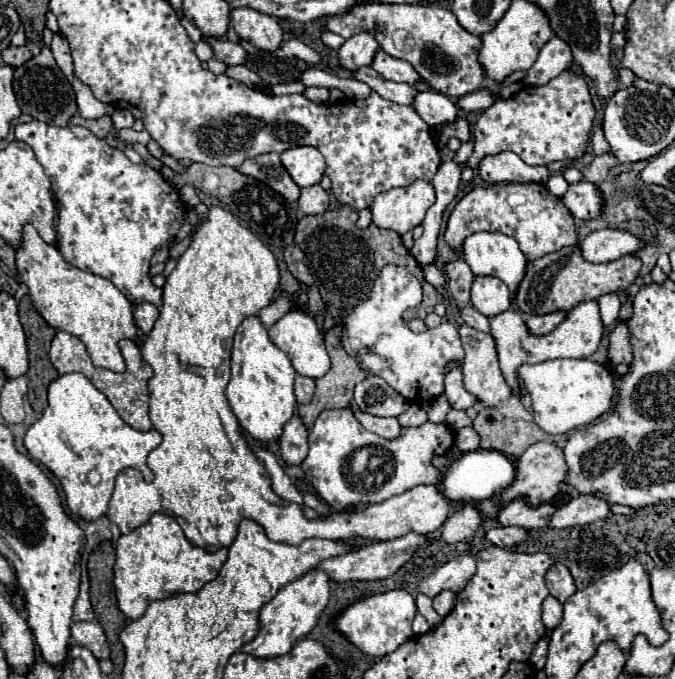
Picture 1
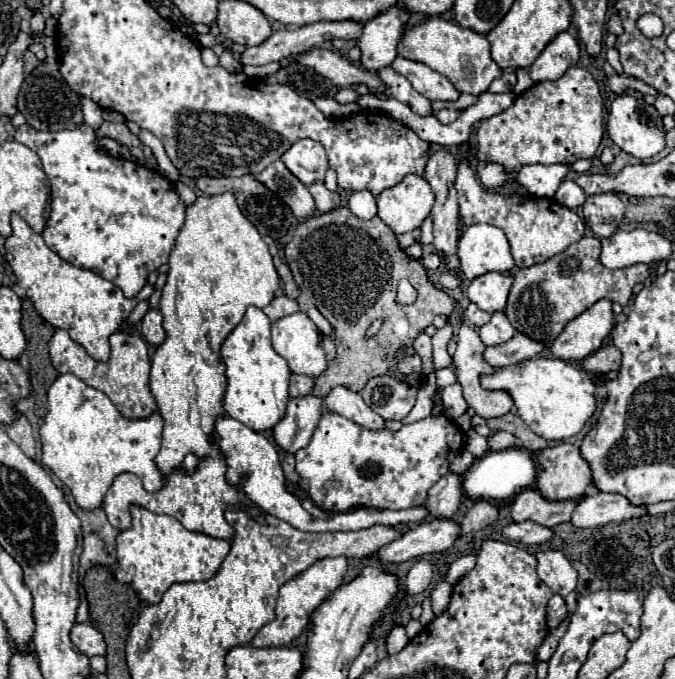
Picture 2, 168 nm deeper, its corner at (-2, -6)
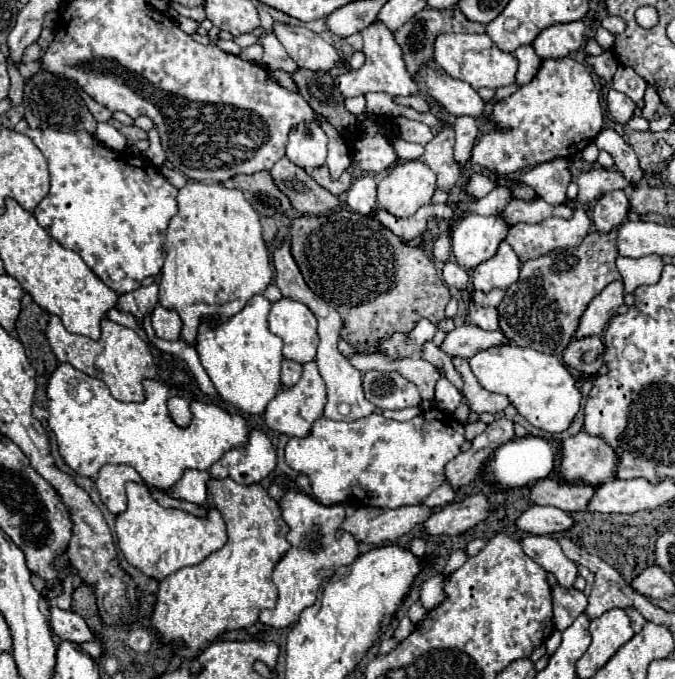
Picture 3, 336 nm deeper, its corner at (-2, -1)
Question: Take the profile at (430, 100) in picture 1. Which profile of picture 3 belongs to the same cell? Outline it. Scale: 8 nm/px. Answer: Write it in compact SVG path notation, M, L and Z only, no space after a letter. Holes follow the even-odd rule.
M376 20L368 28L364 28L360 34L364 38L362 52L366 56L366 64L360 70L350 70L350 72L344 72L340 76L334 76L334 86L342 92L342 96L352 98L352 96L368 94L368 92L386 92L392 96L418 94L416 82L410 78L410 74L406 72L406 66L402 64L402 50L394 42L392 32L382 22Z

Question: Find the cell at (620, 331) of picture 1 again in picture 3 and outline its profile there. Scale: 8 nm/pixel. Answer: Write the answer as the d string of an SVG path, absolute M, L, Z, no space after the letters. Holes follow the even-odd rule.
M586 336L580 340L574 338L566 348L562 360L568 368L578 370L580 374L592 376L592 374L598 374L600 366L604 364L602 352L604 352L604 344L600 336Z

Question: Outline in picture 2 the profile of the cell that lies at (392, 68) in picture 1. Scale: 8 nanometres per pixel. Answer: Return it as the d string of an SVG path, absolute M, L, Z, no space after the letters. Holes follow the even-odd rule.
M398 55L390 67L396 73L404 75L410 81L410 85L418 93L428 97L430 101L438 101L438 99L440 101L456 101L460 97L460 93L454 89L454 85L446 77L432 71L424 63L416 63L416 61L410 61L410 59L404 59Z

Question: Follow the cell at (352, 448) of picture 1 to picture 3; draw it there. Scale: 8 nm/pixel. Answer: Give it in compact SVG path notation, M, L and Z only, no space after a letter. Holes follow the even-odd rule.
M424 410L408 422L396 422L384 418L382 414L370 414L354 422L334 422L324 416L318 418L310 434L304 438L290 438L284 450L286 464L302 472L312 482L312 492L320 504L346 504L356 502L362 506L378 508L400 508L406 504L422 504L426 496L444 482L444 466L460 454L464 442L464 426L454 418L454 414L442 410Z

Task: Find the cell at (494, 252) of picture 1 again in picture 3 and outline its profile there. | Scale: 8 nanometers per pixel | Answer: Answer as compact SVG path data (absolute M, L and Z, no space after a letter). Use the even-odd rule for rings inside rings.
M468 214L452 232L452 254L462 268L472 270L494 256L506 234L508 224L502 216Z

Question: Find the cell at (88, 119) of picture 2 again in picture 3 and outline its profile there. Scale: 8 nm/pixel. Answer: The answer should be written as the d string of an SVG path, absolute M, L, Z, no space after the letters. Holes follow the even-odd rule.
M98 124L96 138L98 138L100 144L104 144L106 148L116 150L116 152L126 150L126 146L128 146L126 138L124 138L124 136L114 128L114 126L110 126L110 124Z

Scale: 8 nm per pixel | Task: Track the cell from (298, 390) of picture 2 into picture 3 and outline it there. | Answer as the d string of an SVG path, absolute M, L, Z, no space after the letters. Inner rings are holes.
M284 358L282 360L282 376L280 376L282 384L286 384L290 388L300 380L300 376L302 376L302 366L298 362L292 362L292 360Z

